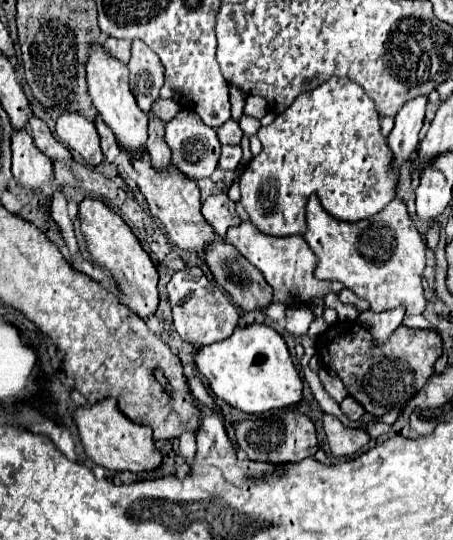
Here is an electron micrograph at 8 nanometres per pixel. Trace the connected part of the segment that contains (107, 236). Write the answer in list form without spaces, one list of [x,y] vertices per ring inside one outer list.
[[[85,197],[79,203],[79,221],[81,221],[81,233],[87,241],[87,247],[93,255],[93,259],[97,263],[105,265],[105,269],[111,273],[111,277],[119,283],[117,297],[121,299],[121,303],[127,305],[129,309],[133,309],[133,313],[137,313],[143,319],[147,315],[155,313],[157,303],[159,303],[159,293],[157,293],[159,275],[157,275],[157,269],[155,269],[151,257],[141,247],[139,239],[133,235],[129,225],[113,209],[109,209],[103,201],[91,199],[91,197]]]

